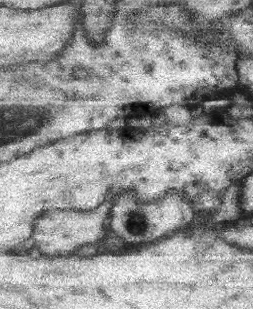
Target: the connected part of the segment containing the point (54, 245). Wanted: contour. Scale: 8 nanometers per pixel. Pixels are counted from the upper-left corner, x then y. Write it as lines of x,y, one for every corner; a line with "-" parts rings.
106,200
102,208
76,212
76,210
50,210
48,214
42,214
34,226
34,240
38,248
48,256
70,256
84,244
94,244
106,236
106,220
110,218
110,202

